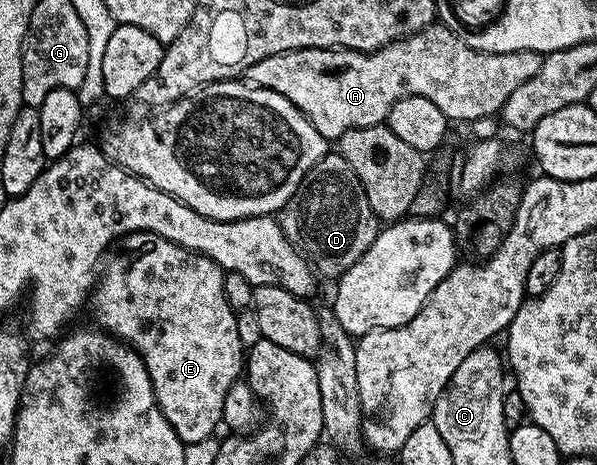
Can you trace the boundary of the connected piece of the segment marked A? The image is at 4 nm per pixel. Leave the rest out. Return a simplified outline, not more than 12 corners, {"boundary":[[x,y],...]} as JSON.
{"boundary":[[447,26],[370,52],[305,48],[248,68],[323,138],[405,96],[452,123],[498,115],[543,55]]}

